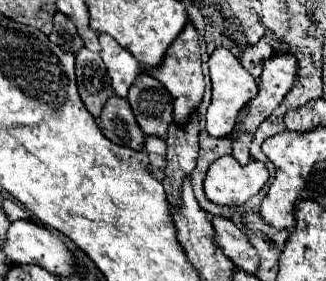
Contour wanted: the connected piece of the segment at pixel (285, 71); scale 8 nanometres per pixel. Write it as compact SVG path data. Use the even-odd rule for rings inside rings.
M277 53L273 55L265 65L263 65L263 73L259 77L259 93L257 97L247 103L247 107L243 109L241 113L241 119L239 119L239 125L233 135L233 157L245 165L251 161L251 155L249 155L249 145L251 145L251 139L257 131L257 127L273 113L273 109L283 101L283 97L287 95L287 91L293 87L293 81L295 81L295 75L297 75L297 57L295 55L289 55L289 53Z

